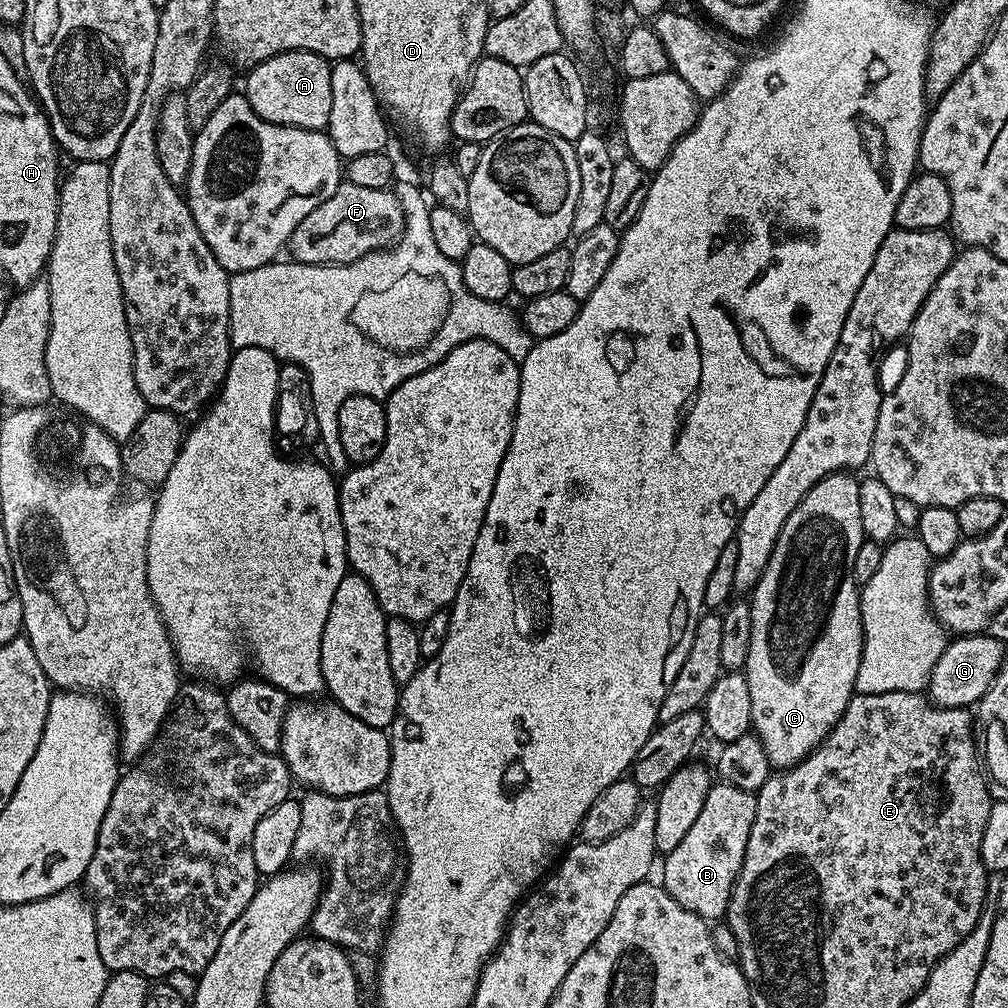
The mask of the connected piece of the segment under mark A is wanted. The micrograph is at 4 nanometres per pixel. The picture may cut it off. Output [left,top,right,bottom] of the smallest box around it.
[246,52,332,132]

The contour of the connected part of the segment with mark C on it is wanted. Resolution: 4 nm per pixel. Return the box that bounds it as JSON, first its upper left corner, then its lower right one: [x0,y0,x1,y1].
[742,471,865,770]

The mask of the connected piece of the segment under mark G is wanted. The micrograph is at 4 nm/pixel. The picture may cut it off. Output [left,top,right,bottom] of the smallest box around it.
[926,634,1006,708]

